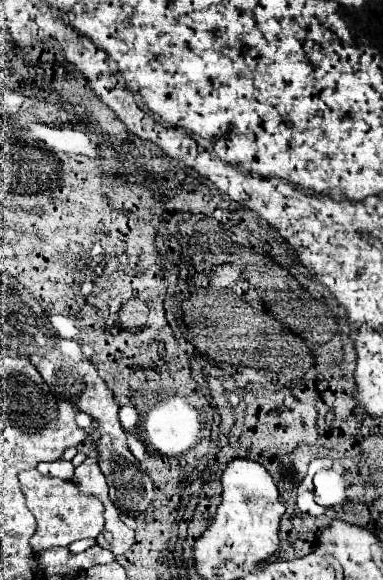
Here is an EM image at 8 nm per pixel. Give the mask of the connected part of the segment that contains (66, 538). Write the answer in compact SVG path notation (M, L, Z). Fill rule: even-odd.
M36 469L20 473L20 487L26 497L26 505L32 511L32 515L38 521L38 529L30 539L30 545L34 553L44 551L48 547L68 547L72 541L86 539L86 537L98 537L98 533L104 527L104 507L100 499L92 495L80 495L76 487L72 487L70 481L62 481L58 477L44 477Z

